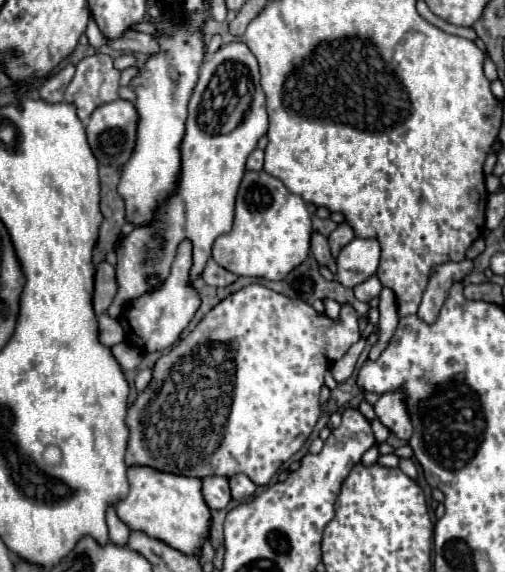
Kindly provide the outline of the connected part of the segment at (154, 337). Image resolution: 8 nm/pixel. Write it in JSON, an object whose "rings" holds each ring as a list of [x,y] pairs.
{"rings":[[[183,241],[179,245],[177,257],[171,267],[171,275],[167,277],[165,285],[149,295],[143,295],[141,299],[133,301],[129,305],[129,309],[123,311],[121,325],[125,327],[127,339],[131,343],[135,343],[141,351],[163,351],[163,349],[171,347],[179,339],[181,331],[193,319],[193,315],[199,307],[199,295],[197,295],[195,287],[187,285],[189,267],[191,267],[191,243]]]}

